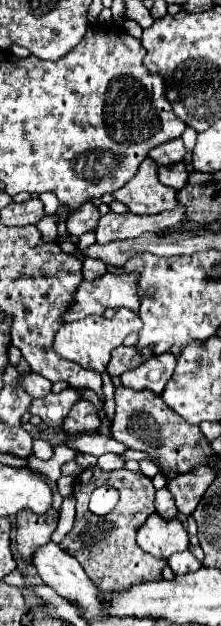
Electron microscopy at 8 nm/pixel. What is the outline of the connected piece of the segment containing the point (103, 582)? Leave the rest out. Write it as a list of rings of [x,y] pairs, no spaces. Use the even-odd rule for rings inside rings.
[[[98,466],[86,468],[74,482],[74,498],[76,498],[76,520],[74,528],[64,536],[60,542],[62,550],[66,550],[70,556],[74,556],[80,566],[86,570],[88,578],[94,582],[94,586],[100,592],[110,590],[124,590],[138,582],[158,580],[162,578],[160,570],[166,566],[166,562],[152,558],[140,546],[136,544],[136,532],[146,522],[150,514],[154,514],[154,486],[152,480],[130,470],[114,470],[106,472]],[[98,486],[114,486],[120,492],[120,502],[116,508],[106,516],[96,516],[88,510],[88,500],[94,488]]]

